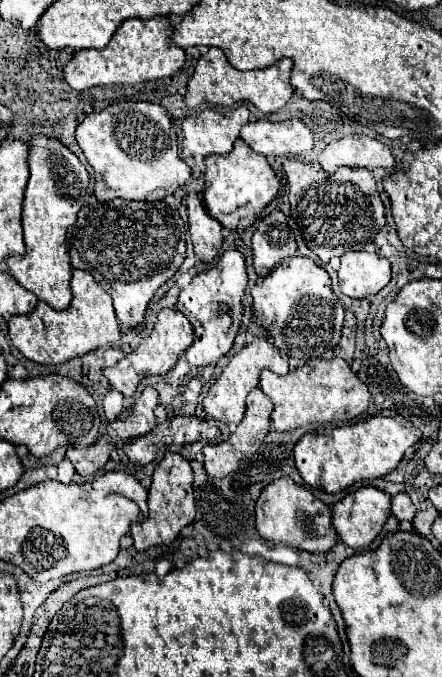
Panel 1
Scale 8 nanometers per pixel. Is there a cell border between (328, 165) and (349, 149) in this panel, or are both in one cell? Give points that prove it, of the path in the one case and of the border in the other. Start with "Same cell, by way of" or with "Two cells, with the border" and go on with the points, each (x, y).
Same cell, by way of (339, 154)

